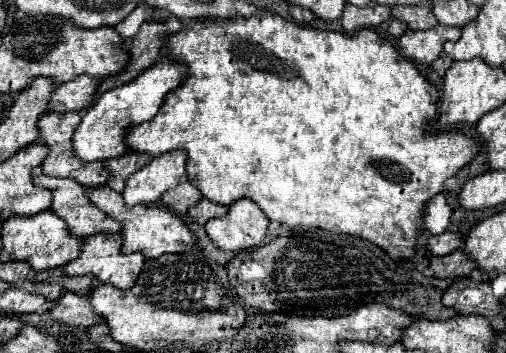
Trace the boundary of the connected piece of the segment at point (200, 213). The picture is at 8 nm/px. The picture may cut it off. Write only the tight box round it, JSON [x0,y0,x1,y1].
[189,198,227,226]

